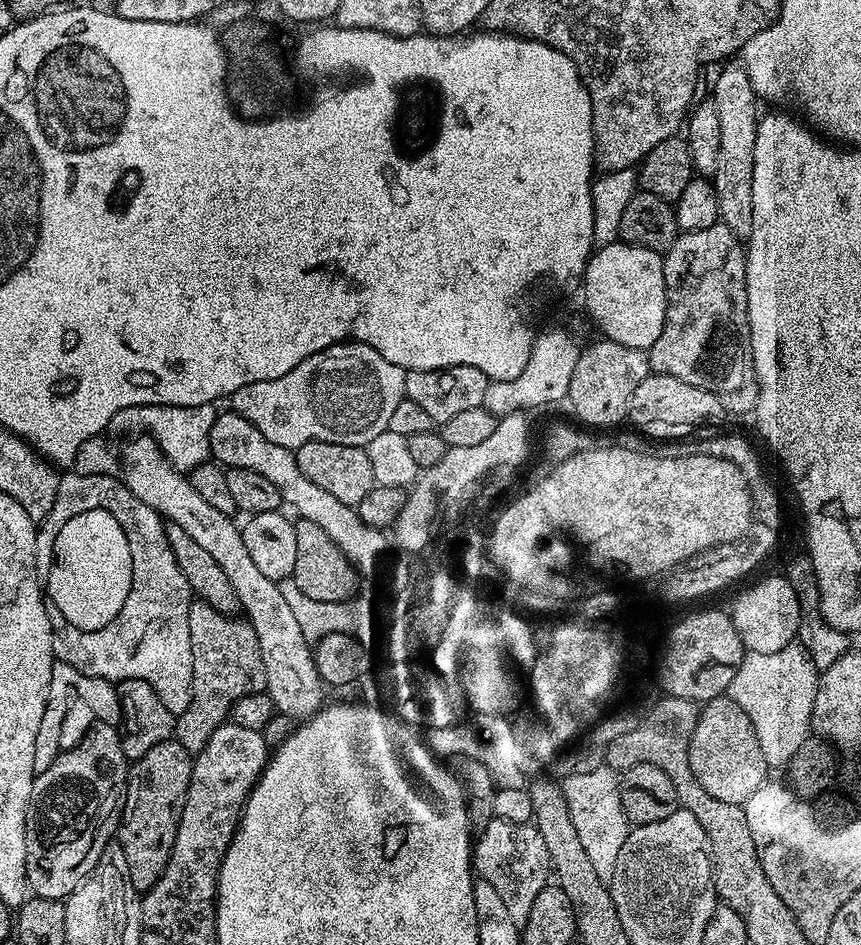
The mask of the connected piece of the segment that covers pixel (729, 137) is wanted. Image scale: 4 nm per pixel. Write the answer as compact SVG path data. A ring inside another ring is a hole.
M728 62L720 70L721 72L716 76L716 85L710 92L710 98L718 106L718 122L722 129L722 139L718 142L718 170L714 177L720 223L734 230L736 236L746 238L754 226L752 179L754 178L758 97L754 86L750 86L750 78L746 74L743 63Z

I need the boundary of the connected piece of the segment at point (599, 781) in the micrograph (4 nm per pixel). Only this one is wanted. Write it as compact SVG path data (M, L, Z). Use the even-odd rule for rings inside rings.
M607 766L595 768L588 774L578 770L568 775L564 781L564 797L568 799L574 830L578 830L579 841L594 870L598 870L598 878L605 882L611 881L614 862L618 862L618 850L622 850L622 842L626 842L630 831L630 821L622 806L621 777Z

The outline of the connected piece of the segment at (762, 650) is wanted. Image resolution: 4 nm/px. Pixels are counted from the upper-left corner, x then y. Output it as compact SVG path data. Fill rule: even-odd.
M784 574L768 576L742 589L730 607L730 615L738 638L742 638L745 649L754 654L775 654L793 643L799 634L799 602Z

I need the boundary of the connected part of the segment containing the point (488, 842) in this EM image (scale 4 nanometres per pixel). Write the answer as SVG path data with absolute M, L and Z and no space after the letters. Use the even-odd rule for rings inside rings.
M492 819L490 826L475 837L472 845L472 866L475 875L494 886L495 892L502 898L507 913L519 926L530 918L534 907L534 898L550 883L553 875L550 850L546 850L546 841L536 829L535 823L519 824L505 820Z

